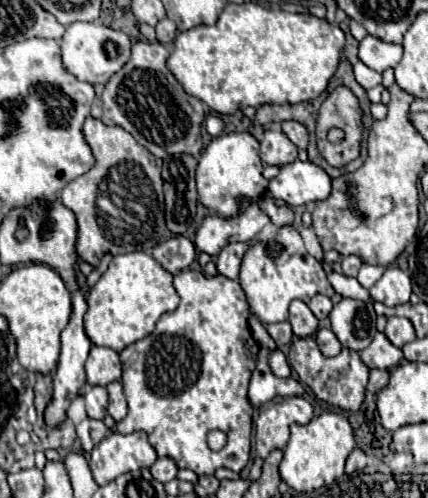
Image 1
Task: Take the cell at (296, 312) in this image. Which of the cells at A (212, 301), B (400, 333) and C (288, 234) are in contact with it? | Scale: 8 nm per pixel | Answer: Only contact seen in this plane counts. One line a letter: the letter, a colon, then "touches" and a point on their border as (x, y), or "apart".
A: apart
B: apart
C: touches (291, 301)

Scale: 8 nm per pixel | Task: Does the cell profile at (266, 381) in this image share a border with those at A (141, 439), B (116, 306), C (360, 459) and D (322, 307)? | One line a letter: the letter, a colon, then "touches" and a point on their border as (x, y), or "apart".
A: apart
B: apart
C: apart
D: apart

